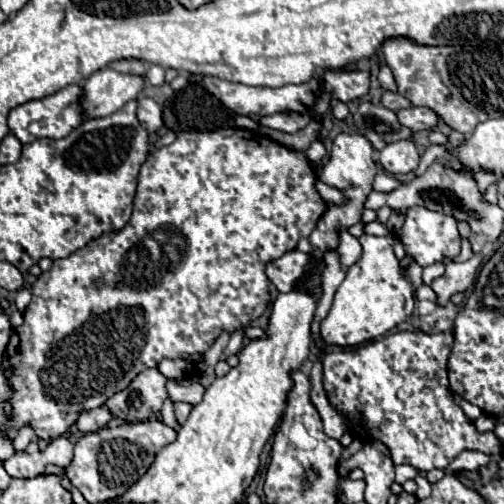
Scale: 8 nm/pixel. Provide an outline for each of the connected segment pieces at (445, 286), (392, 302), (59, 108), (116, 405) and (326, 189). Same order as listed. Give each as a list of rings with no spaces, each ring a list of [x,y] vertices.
[[[475,253],[471,259],[463,261],[463,263],[449,263],[447,271],[443,277],[437,277],[431,283],[431,289],[437,293],[437,305],[447,305],[451,295],[455,295],[457,291],[467,291],[477,277],[477,271],[483,263],[483,253]]]
[[[361,235],[359,243],[363,247],[361,259],[347,269],[343,283],[339,285],[333,305],[327,317],[321,321],[321,339],[327,345],[351,347],[383,337],[389,329],[407,321],[413,313],[413,293],[423,283],[421,265],[411,263],[407,273],[401,273],[399,259],[391,251],[391,237]]]
[[[69,85],[67,89],[61,89],[55,95],[27,101],[9,113],[9,129],[21,143],[31,143],[35,139],[63,139],[67,133],[71,133],[75,127],[79,127],[85,117],[75,109],[75,101],[79,101],[79,85]]]
[[[157,369],[141,371],[127,389],[115,393],[107,399],[109,411],[125,421],[147,421],[151,415],[159,413],[163,401],[167,399],[165,383],[169,379]]]
[[[317,179],[315,187],[319,189],[319,195],[321,195],[327,203],[345,203],[345,197],[343,197],[337,189],[331,189],[329,185],[325,185],[321,179]]]

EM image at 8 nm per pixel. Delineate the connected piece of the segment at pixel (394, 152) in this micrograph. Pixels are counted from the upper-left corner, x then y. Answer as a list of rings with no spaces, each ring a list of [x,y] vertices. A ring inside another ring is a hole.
[[[397,141],[397,143],[389,143],[385,149],[379,151],[379,163],[387,173],[405,175],[417,169],[419,153],[413,141]]]

